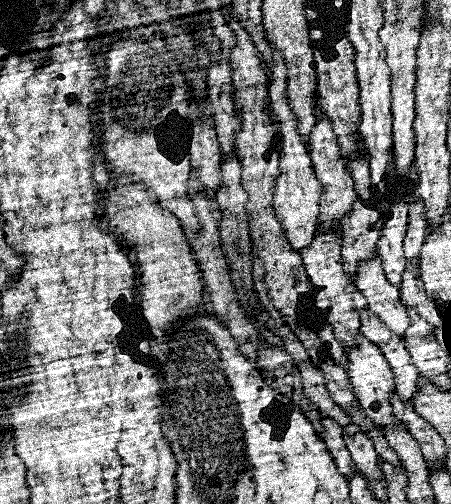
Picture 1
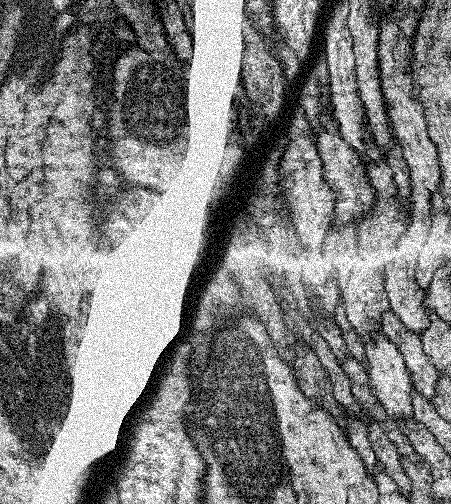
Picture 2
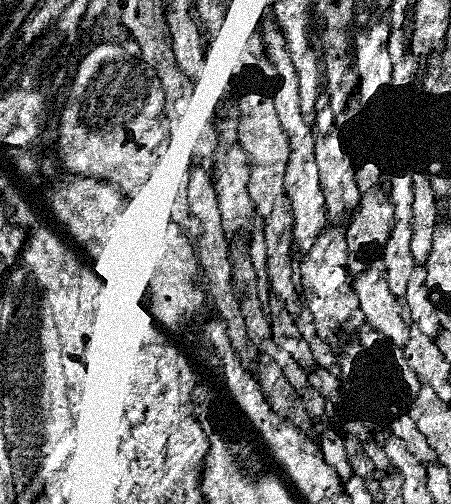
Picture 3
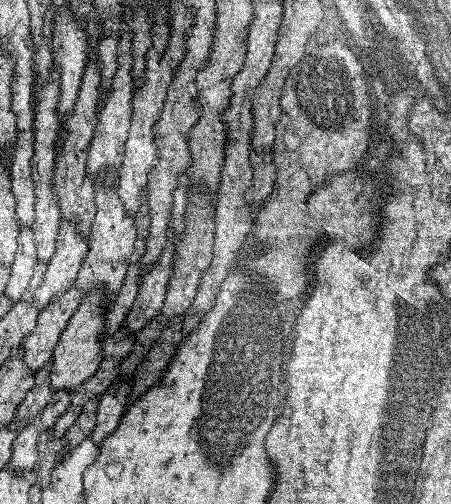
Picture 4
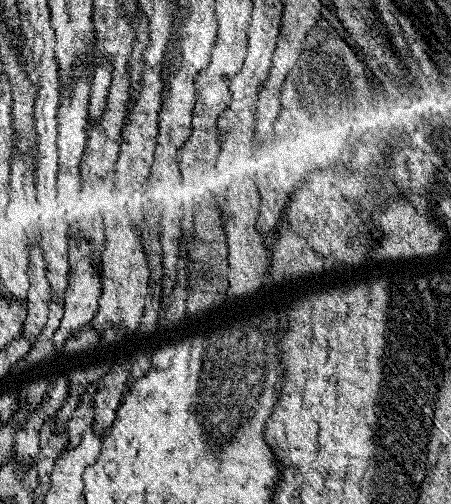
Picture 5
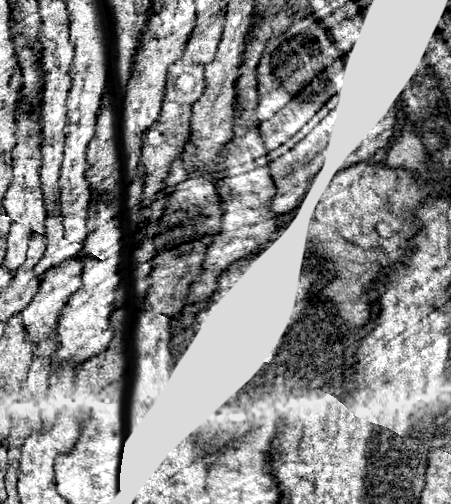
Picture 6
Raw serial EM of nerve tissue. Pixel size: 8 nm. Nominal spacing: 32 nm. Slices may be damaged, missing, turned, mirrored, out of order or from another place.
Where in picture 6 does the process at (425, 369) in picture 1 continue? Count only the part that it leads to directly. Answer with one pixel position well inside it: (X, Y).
(16, 297)

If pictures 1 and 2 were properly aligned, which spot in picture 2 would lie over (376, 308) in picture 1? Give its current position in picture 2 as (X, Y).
(399, 312)

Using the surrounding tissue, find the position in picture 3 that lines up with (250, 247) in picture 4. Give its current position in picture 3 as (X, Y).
(199, 277)

